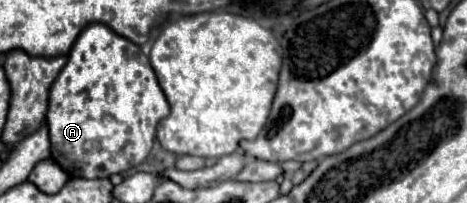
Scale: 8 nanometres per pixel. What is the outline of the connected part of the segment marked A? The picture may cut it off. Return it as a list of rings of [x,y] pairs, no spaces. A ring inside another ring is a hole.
[[[94,22],[82,30],[74,42],[68,62],[50,88],[50,106],[46,122],[50,128],[52,158],[70,174],[80,178],[108,178],[138,166],[150,152],[156,126],[170,112],[168,100],[160,90],[158,78],[148,56],[138,44],[112,32],[110,26]]]

